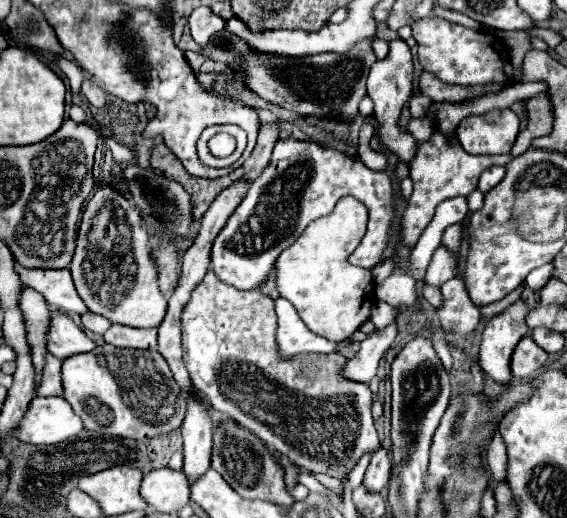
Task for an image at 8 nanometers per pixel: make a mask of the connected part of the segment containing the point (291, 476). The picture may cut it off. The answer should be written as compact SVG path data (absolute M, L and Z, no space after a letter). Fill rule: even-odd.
M272 451L274 457L276 457L276 463L280 465L280 469L284 471L284 485L286 485L286 491L292 491L296 485L298 485L298 477L300 477L300 469L296 469L296 465L292 465L282 453L276 453Z

